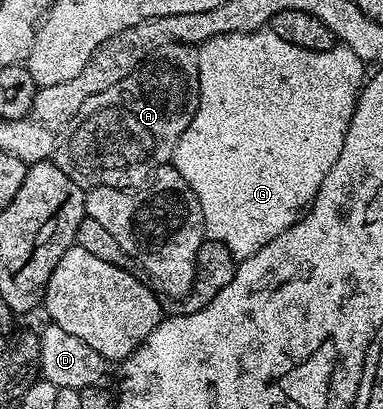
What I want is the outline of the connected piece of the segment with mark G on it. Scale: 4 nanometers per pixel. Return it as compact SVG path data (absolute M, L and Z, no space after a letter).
M268 28L215 36L211 40L200 43L197 59L199 60L199 92L201 93L199 104L191 124L185 129L175 148L171 166L176 174L183 176L183 180L187 180L187 184L195 192L199 200L199 208L203 212L206 235L212 241L226 246L234 258L238 260L249 258L255 252L259 252L263 244L275 240L275 236L279 236L284 230L293 226L302 211L312 203L314 196L317 195L317 190L323 184L331 164L339 160L339 152L343 152L343 140L351 124L353 109L357 106L357 95L361 92L367 66L359 56L355 56L355 52L351 52L351 48L346 46L335 44L330 50L299 48L295 44L287 44L287 40L275 36L275 32Z

